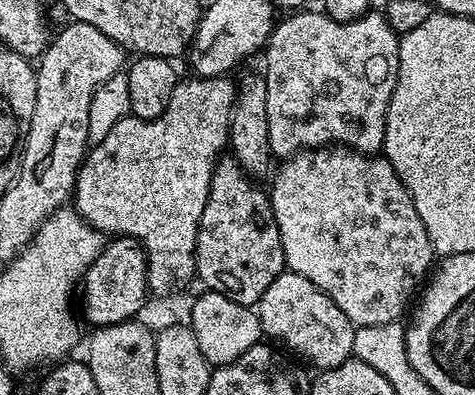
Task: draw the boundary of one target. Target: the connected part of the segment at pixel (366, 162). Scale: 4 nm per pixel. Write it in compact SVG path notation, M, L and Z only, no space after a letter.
M343 146L309 148L287 157L281 164L284 165L280 169L278 169L279 167L275 169L275 172L277 171L276 181L273 182L272 188L270 187L270 199L272 213L280 231L280 241L282 242L287 271L302 274L302 278L314 282L314 286L318 286L318 290L327 294L334 302L334 306L338 306L338 310L342 310L342 314L346 314L346 318L350 318L350 322L356 328L400 320L403 317L403 312L409 311L408 299L412 295L413 299L417 295L418 289L425 283L434 264L434 253L430 238L426 234L426 226L422 226L422 218L418 218L418 210L414 210L414 202L410 198L406 186L398 178L394 166L390 166L390 162L384 159L383 155L365 155L365 153L356 151L355 148Z

